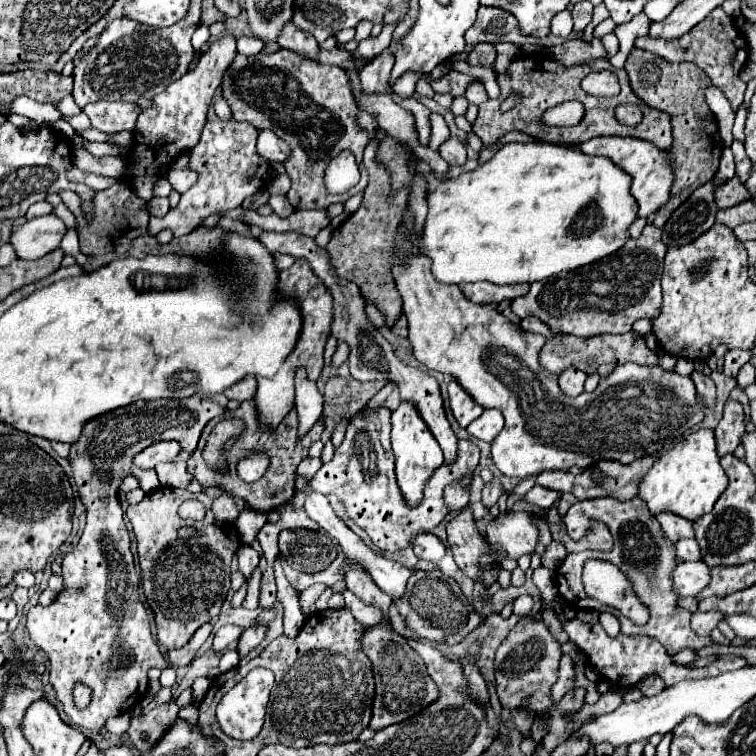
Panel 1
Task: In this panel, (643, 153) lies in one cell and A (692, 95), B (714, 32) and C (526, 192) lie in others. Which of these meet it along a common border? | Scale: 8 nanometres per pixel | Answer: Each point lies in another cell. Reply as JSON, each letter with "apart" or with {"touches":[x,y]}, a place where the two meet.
{"A":{"touches":[671,184]},"B":"apart","C":{"touches":[618,168]}}

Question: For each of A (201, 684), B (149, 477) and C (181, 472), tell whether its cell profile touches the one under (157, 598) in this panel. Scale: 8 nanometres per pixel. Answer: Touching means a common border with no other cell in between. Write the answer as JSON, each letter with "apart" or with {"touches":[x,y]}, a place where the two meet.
{"A":"apart","B":{"touches":[153,490]},"C":{"touches":[188,490]}}

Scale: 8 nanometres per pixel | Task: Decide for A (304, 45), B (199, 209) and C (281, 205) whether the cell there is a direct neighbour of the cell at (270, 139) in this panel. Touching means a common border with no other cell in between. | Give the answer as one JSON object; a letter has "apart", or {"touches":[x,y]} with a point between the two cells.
{"A":"apart","B":{"touches":[258,151]},"C":"apart"}

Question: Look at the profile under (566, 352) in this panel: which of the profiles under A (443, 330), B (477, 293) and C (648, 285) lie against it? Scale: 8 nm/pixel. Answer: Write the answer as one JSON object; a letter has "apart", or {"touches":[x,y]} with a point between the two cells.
{"A":{"touches":[542,365]},"B":"apart","C":{"touches":[592,336]}}

